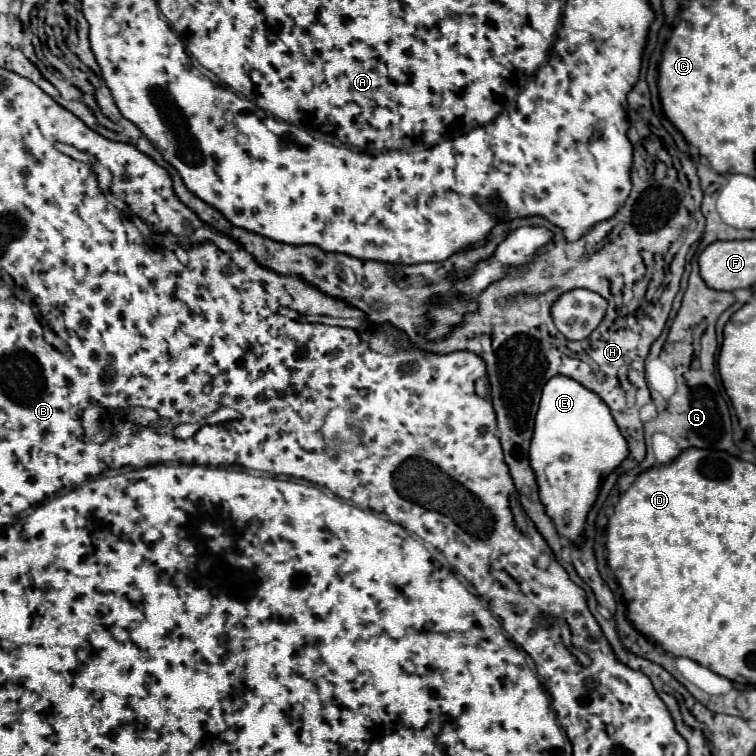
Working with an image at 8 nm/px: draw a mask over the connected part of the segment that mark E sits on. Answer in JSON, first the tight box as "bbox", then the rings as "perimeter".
{"bbox":[529,376,627,544],"perimeter":[[[555,376],[543,386],[529,462],[539,486],[539,498],[559,536],[571,544],[583,542],[587,514],[597,500],[601,480],[627,456],[627,442],[621,436],[607,404],[595,392],[567,376]]]}

